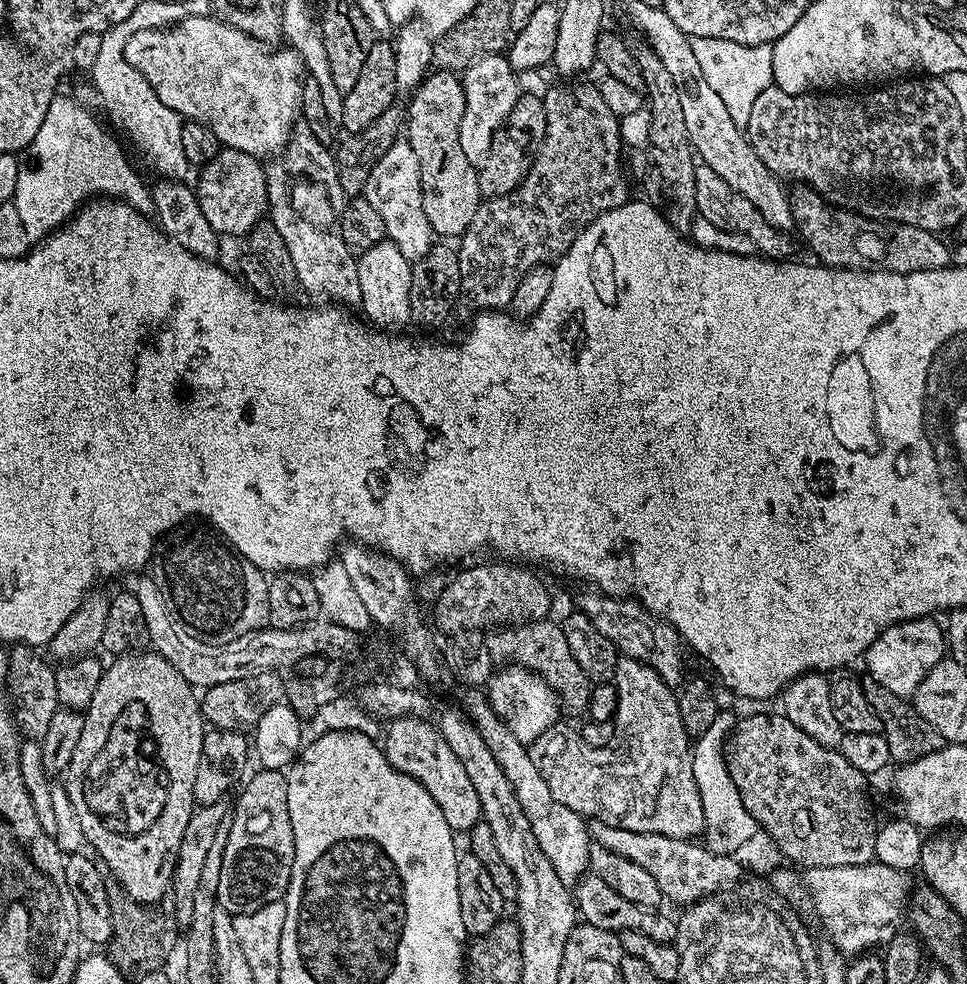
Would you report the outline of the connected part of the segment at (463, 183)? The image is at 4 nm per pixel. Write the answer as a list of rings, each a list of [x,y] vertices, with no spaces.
[[[452,70],[429,71],[421,84],[412,92],[407,103],[409,104],[406,139],[408,145],[418,154],[422,174],[422,208],[437,237],[460,238],[474,220],[474,214],[477,214],[482,201],[478,169],[470,166],[466,153],[462,151],[460,123],[464,117],[464,85],[461,77]]]

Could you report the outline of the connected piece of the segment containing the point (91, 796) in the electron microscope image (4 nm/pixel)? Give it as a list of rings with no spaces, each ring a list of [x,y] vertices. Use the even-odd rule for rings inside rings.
[[[139,711],[131,712],[121,715],[114,726],[110,726],[110,738],[94,758],[94,762],[90,763],[87,778],[88,804],[93,813],[97,817],[113,816],[114,819],[121,820],[125,828],[123,831],[128,834],[147,830],[160,818],[164,804],[168,801],[168,790],[158,771],[157,761],[147,760],[140,753],[140,735],[146,732],[145,721]]]

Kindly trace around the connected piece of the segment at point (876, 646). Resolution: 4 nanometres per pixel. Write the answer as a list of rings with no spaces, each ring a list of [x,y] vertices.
[[[928,616],[899,620],[878,634],[862,657],[863,663],[868,663],[867,675],[873,676],[880,686],[894,694],[903,698],[911,697],[922,678],[928,676],[928,671],[946,656],[945,629],[941,625],[939,628],[932,620],[935,619]]]

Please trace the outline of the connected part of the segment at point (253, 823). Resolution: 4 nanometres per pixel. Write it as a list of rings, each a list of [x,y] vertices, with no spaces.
[[[266,768],[250,776],[230,816],[229,841],[222,858],[221,881],[216,894],[216,903],[233,914],[253,912],[270,902],[283,900],[288,895],[294,866],[294,830],[286,802],[287,775]]]

